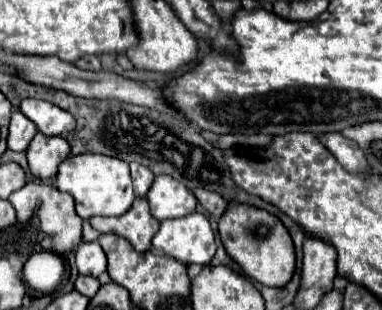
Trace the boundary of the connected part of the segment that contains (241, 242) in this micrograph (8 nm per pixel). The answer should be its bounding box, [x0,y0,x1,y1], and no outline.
[219,205,295,287]

